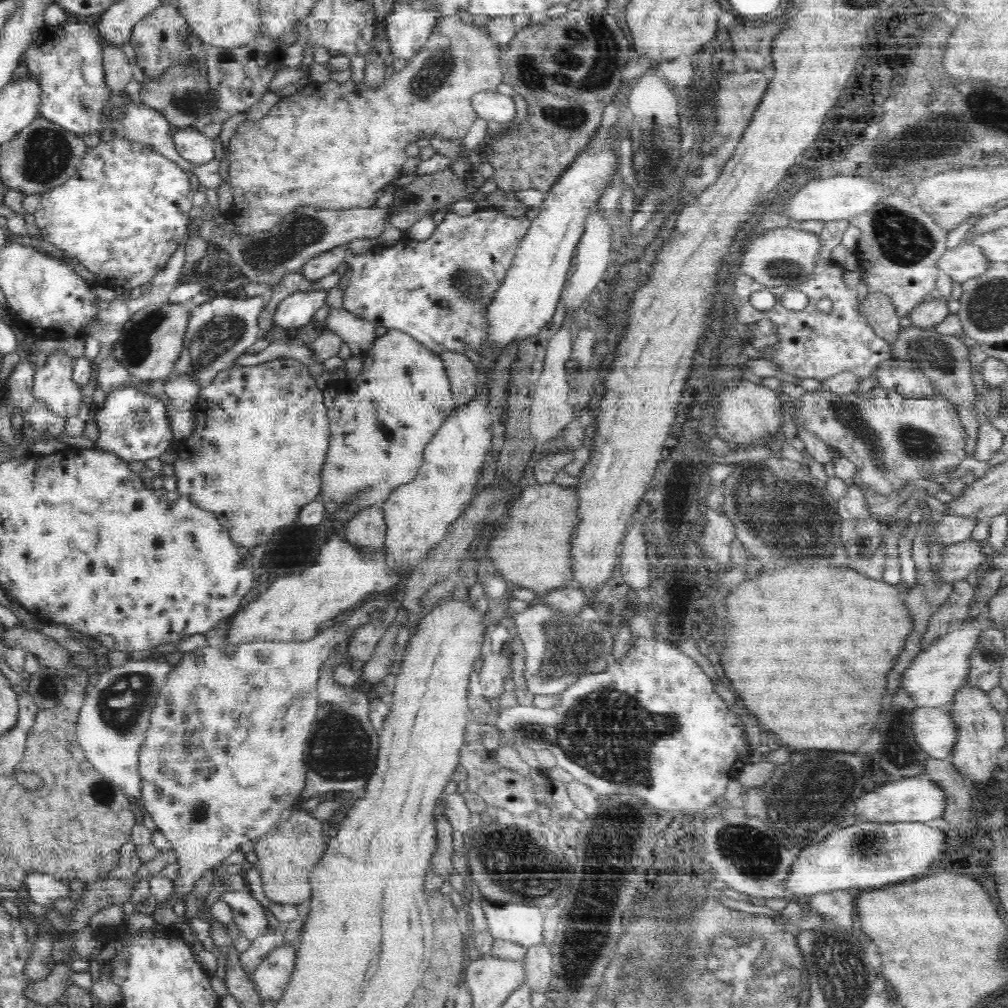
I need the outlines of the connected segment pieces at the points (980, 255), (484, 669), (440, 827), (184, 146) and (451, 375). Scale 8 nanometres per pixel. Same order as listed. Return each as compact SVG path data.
M966 243L947 248L938 260L937 268L941 274L951 276L955 282L963 283L980 276L990 263L981 248Z
M506 651L494 654L492 653L484 660L479 670L479 683L483 696L495 702L503 692L502 684L506 678L507 672L512 672L509 653Z
M444 816L435 817L435 831L437 832L437 843L430 864L432 871L438 873L440 877L446 879L450 877L450 872L455 869L452 865L452 854L454 849L454 840L452 837L453 826Z
M192 127L179 128L173 136L173 144L180 157L194 165L215 159L213 139Z
M444 351L438 355L443 360L453 401L457 406L467 405L476 395L483 395L485 387L477 378L474 362L458 352Z

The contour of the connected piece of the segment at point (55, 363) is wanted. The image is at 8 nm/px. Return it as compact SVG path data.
M62 350L49 354L44 366L34 372L31 390L38 401L64 420L77 416L80 408L81 386L72 380L73 359Z

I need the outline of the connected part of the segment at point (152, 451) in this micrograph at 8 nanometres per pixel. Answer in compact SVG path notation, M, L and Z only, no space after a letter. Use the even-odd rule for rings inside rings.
M134 384L108 391L104 404L93 418L99 430L99 437L93 448L115 454L126 462L158 458L168 450L173 440L169 416L166 404L160 398L136 389Z

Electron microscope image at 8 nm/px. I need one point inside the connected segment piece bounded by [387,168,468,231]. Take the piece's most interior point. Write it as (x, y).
(425, 194)

